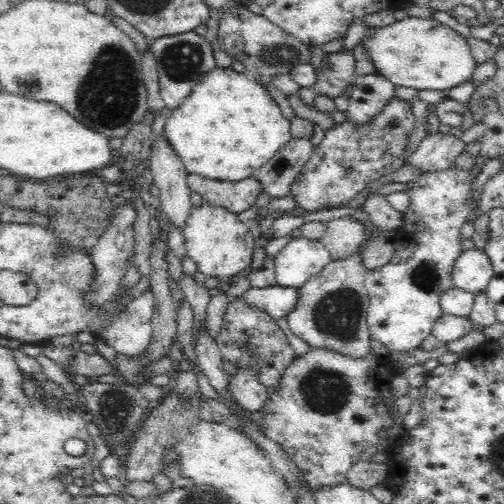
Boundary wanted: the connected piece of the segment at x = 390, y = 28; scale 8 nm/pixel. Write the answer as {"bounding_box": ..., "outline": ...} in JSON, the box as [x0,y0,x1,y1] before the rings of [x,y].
{"bounding_box":[363,15,478,91],"outline":[[[407,15],[391,25],[378,27],[372,36],[363,40],[363,45],[378,75],[386,77],[396,86],[410,86],[416,90],[448,91],[470,81],[478,66],[468,41],[432,17]]]}

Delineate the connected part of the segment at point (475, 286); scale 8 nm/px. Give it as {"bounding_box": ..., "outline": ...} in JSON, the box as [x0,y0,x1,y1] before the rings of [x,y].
{"bounding_box":[453,249,495,293],"outline":[[[483,249],[465,250],[453,266],[454,287],[468,293],[485,292],[495,274],[494,265]]]}

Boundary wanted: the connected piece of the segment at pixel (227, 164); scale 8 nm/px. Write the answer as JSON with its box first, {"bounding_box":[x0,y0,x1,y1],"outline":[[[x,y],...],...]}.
{"bounding_box":[164,66,293,183],"outline":[[[218,66],[196,82],[184,102],[169,112],[164,135],[188,174],[235,183],[252,177],[254,170],[266,164],[284,144],[293,139],[291,120],[284,117],[280,107],[262,84],[249,79],[244,73],[234,71],[231,67]]]}

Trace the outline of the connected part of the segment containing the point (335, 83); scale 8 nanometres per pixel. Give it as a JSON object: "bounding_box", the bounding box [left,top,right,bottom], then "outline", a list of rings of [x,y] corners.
{"bounding_box":[299,48,356,105],"outline":[[[342,48],[340,51],[326,55],[325,64],[316,72],[312,86],[299,88],[299,96],[304,104],[312,105],[320,95],[336,97],[344,95],[356,76],[356,59],[352,50]]]}

